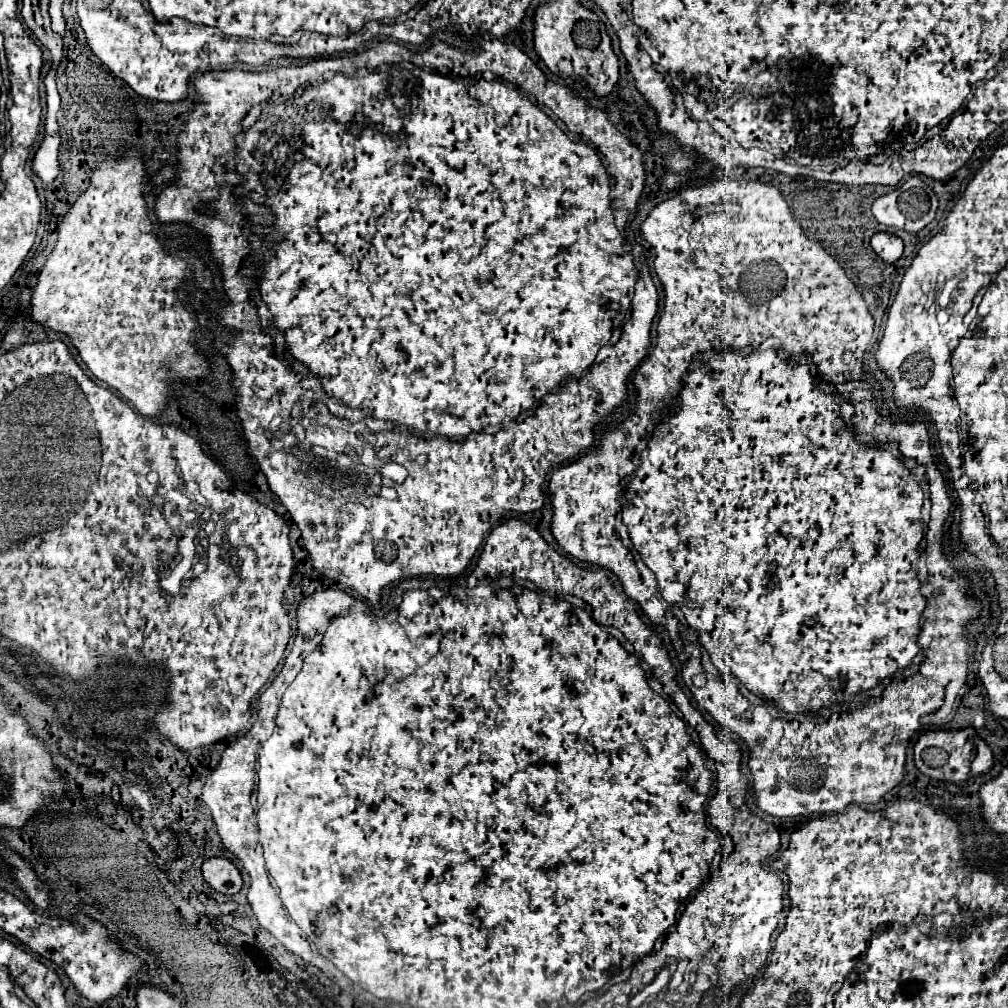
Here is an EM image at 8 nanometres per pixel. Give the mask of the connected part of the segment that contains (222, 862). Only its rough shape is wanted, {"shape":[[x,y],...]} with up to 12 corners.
{"shape":[[224,856],[202,864],[204,880],[220,894],[238,894],[244,884]]}

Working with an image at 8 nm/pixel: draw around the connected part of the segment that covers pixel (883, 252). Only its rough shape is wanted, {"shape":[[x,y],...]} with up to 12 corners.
{"shape":[[888,232],[874,234],[870,244],[884,262],[902,256],[902,240]]}

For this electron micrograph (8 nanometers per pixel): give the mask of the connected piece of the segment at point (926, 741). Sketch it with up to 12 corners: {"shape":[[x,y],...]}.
{"shape":[[974,728],[928,730],[914,746],[920,772],[964,782],[994,766]]}

